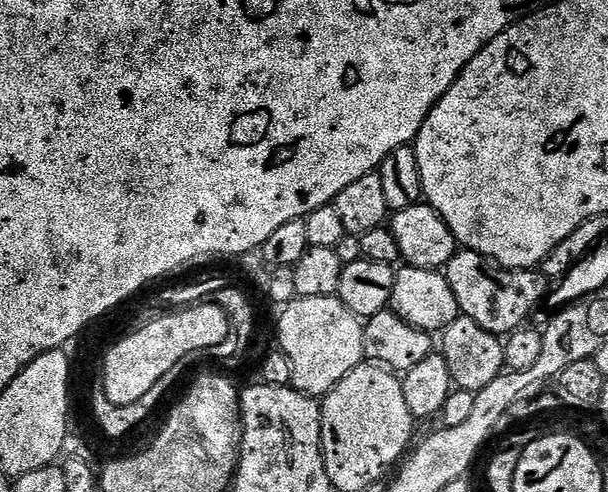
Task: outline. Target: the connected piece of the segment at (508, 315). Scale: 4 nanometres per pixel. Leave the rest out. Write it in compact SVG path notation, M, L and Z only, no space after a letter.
M459 249L444 267L452 296L456 296L461 317L476 320L480 328L499 336L509 336L527 325L530 313L546 298L548 279L537 269L508 270L504 266L477 254L474 250Z

